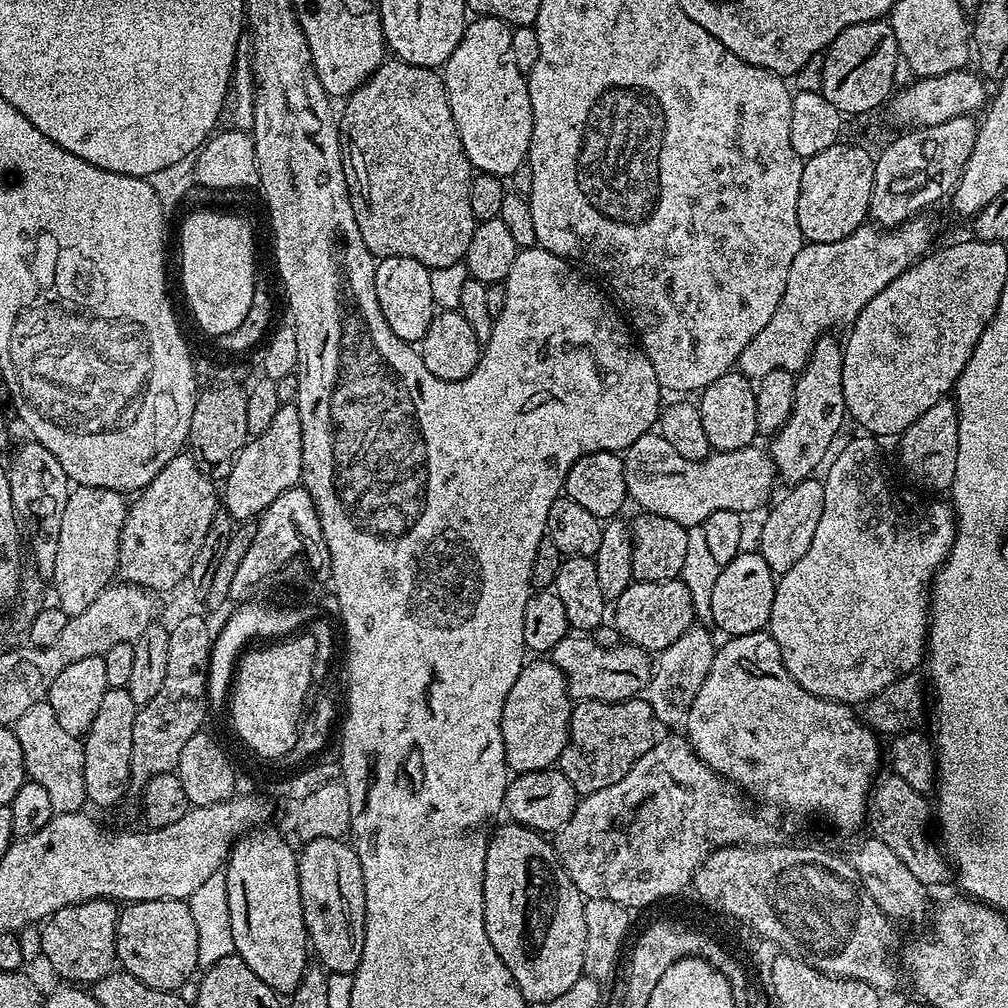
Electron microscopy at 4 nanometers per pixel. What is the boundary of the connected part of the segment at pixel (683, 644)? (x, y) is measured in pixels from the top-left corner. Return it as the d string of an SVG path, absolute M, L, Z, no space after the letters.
M693 626L678 638L678 642L670 642L666 650L662 650L655 657L652 665L652 677L646 689L646 699L650 710L654 710L657 725L680 724L683 725L690 714L690 706L694 706L694 698L698 698L698 690L702 690L702 682L706 682L706 674L710 674L710 666L716 657L717 641L712 641L712 636L704 628Z

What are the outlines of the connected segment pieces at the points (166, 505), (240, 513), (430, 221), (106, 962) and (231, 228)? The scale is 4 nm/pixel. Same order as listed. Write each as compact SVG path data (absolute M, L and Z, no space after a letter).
M190 454L170 458L170 462L166 462L160 473L145 488L140 489L138 495L131 501L128 517L120 535L119 575L127 583L139 584L140 587L149 590L175 589L188 577L190 566L194 566L194 558L198 558L198 550L202 550L202 542L206 542L210 522L216 517L217 511L218 488L212 477L198 470Z
M295 403L281 404L270 427L261 436L253 436L238 454L230 474L222 481L222 508L232 515L233 521L252 522L267 510L270 502L288 488L301 483L302 422Z
M388 58L361 88L352 91L352 95L347 97L343 104L344 113L339 113L338 116L342 141L340 155L344 158L344 176L348 179L348 195L352 197L352 209L354 218L358 222L358 234L362 234L362 242L366 242L366 250L370 250L373 258L385 256L414 258L414 262L422 262L422 266L426 266L429 270L454 266L455 263L463 261L467 257L470 238L474 238L474 230L478 223L474 210L470 210L470 186L474 169L468 161L468 155L462 146L462 138L456 129L443 75L434 68L423 68L395 58Z
M87 900L74 906L66 906L58 910L40 928L42 938L41 957L61 976L61 981L71 982L76 986L91 986L104 976L109 976L117 963L116 958L116 917L118 908L110 900Z
M192 212L180 224L180 284L184 287L184 296L188 299L188 308L196 319L196 324L212 338L230 334L237 328L246 310L250 310L250 298L258 286L256 280L256 240L252 237L252 228L240 216L231 216L228 212Z

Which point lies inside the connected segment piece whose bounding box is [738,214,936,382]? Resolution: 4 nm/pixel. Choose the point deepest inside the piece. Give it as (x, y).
(829, 284)

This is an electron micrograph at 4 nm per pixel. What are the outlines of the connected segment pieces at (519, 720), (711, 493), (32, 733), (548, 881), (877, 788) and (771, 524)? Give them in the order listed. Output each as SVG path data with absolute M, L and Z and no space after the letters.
M532 658L525 663L524 669L518 674L514 686L510 686L510 694L506 698L506 706L502 706L502 742L509 769L513 773L533 772L543 768L551 768L559 761L562 750L568 744L568 723L572 720L574 701L568 694L568 683L548 658Z
M659 431L645 432L623 453L626 486L631 503L636 503L645 513L670 518L670 522L678 522L689 530L695 529L695 524L696 527L703 525L710 514L715 512L747 514L755 508L763 509L769 503L768 495L771 494L772 487L778 484L778 473L771 455L765 449L763 452L756 447L749 446L729 452L713 451L704 460L687 460L678 454L678 450L674 450L674 446L670 446L670 442L666 442L666 438L660 436Z
M47 699L34 702L14 726L18 746L22 746L22 758L27 779L43 786L50 797L53 813L78 812L85 807L86 778L84 777L84 746L81 737L68 733L58 722Z
M504 822L504 825L497 832L493 831L491 833L488 849L486 850L486 870L484 871L486 938L490 938L490 946L494 946L498 958L502 958L506 970L510 970L518 990L522 990L522 998L526 998L529 1005L536 1006L537 1004L537 1006L543 1006L551 1002L552 999L556 999L559 995L564 994L566 990L570 990L585 975L583 968L583 954L586 951L586 917L583 913L585 901L585 896L580 893L578 886L574 886L570 874L566 874L566 870L560 865L560 859L556 857L553 841L547 835L535 832L533 828L527 828L515 822Z
M890 770L877 775L868 798L866 824L871 835L877 836L898 858L909 868L910 874L918 878L926 886L940 884L950 876L950 861L941 845L928 833L928 820L933 819L934 812L925 797L914 786L909 786L902 778L898 778Z
M820 478L801 480L800 483L791 485L787 491L776 505L773 503L767 509L768 517L760 528L758 544L758 551L762 558L766 558L766 566L777 574L790 570L794 562L799 562L802 554L810 550L810 542L814 542L814 530L818 530L818 521L822 518L824 481Z

